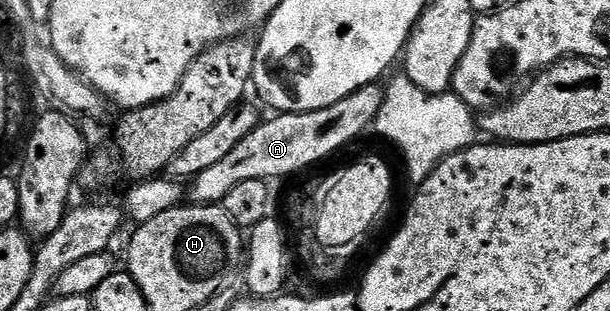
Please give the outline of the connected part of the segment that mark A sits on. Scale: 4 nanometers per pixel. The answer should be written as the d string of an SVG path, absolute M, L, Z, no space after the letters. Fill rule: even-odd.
M374 84L359 88L351 96L339 100L322 110L303 112L302 114L278 113L270 122L258 121L251 136L243 136L235 149L227 152L223 160L211 164L211 168L203 168L197 178L192 179L192 201L197 204L220 204L231 188L243 184L243 180L274 180L285 178L288 174L297 174L316 162L332 156L336 150L353 142L365 129L372 127L379 116L379 108L383 108L385 86Z

